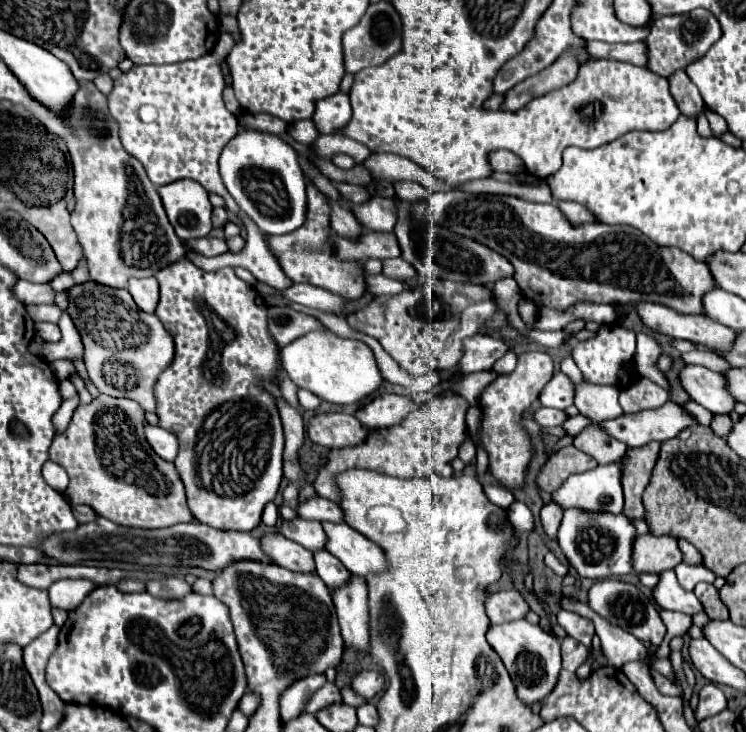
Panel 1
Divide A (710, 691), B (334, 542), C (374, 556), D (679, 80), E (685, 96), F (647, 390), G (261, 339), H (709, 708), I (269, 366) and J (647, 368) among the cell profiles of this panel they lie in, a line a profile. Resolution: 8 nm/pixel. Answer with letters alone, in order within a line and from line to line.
A H
B C
D E
F
G I
J

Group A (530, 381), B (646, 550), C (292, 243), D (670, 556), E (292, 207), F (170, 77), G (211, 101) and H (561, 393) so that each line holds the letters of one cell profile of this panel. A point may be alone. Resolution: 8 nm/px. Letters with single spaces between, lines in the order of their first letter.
A
B D
C
E
F G
H

